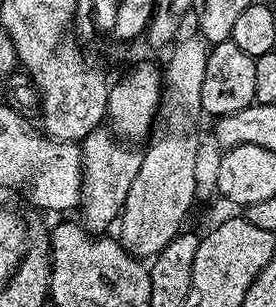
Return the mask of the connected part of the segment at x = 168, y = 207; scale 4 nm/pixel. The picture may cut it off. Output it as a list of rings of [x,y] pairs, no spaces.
[[[193,34],[186,38],[181,37],[172,47],[172,54],[168,60],[168,68],[164,70],[164,87],[160,116],[164,118],[166,131],[160,136],[155,135],[150,146],[143,151],[140,171],[132,182],[131,189],[122,207],[122,214],[118,219],[120,234],[118,241],[126,252],[133,254],[141,260],[153,258],[183,229],[182,224],[187,216],[195,198],[198,198],[197,184],[195,182],[196,152],[201,137],[194,130],[197,116],[203,115],[202,94],[204,82],[204,69],[207,66],[209,43],[201,35]]]

